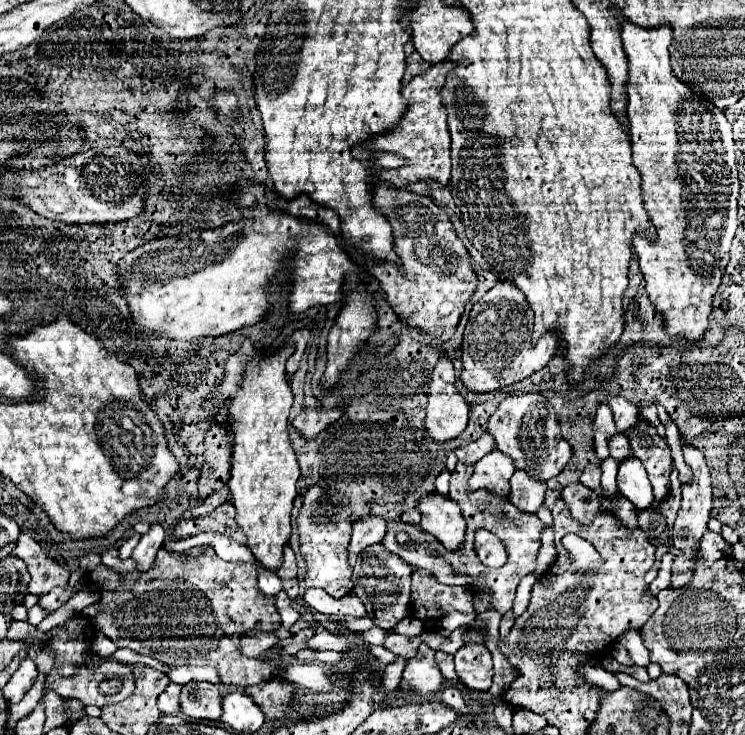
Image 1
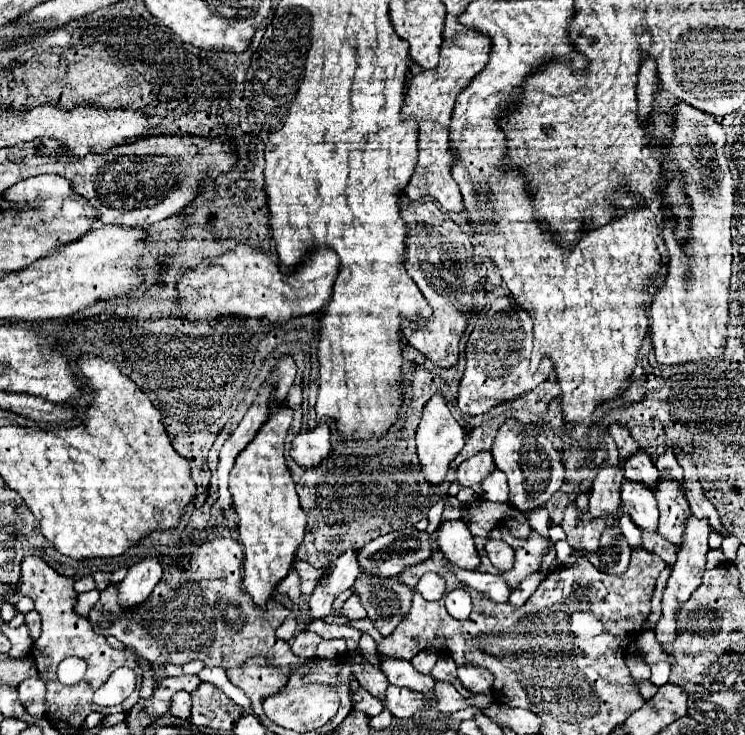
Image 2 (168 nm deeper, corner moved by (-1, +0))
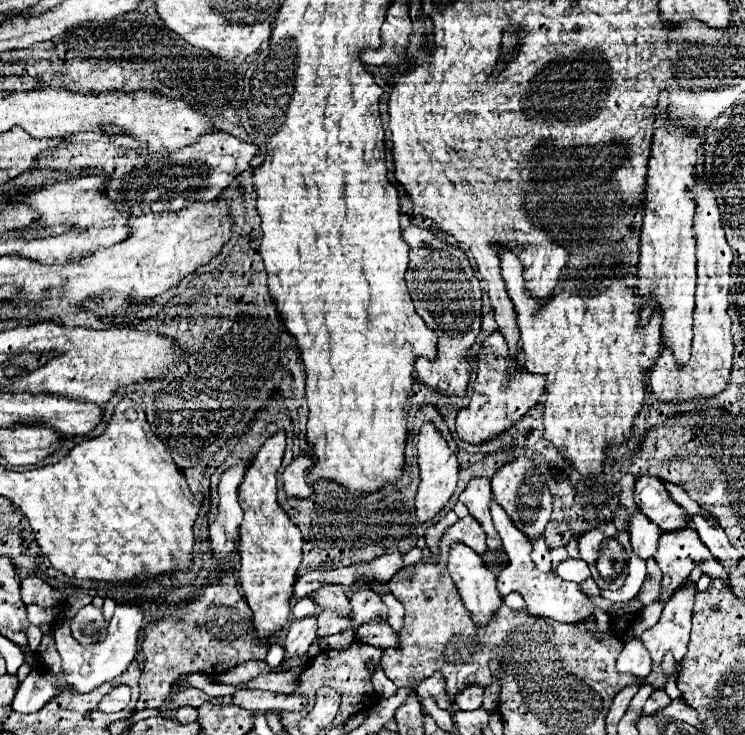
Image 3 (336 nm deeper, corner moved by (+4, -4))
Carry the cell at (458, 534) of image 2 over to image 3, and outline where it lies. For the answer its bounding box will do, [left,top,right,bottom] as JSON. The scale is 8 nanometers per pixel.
[447,544,503,628]

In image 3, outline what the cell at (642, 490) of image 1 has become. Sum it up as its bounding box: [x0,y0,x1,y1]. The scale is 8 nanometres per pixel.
[629,512,661,560]

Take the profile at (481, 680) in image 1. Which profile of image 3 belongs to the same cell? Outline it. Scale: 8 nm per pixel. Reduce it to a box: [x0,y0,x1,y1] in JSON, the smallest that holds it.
[455,686,483,710]

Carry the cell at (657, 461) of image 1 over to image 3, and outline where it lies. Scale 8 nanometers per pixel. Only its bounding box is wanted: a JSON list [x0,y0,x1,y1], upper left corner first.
[653,526,729,602]

